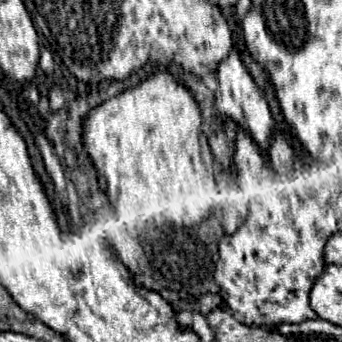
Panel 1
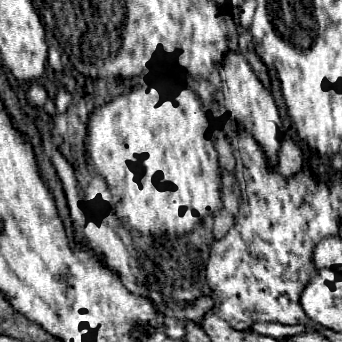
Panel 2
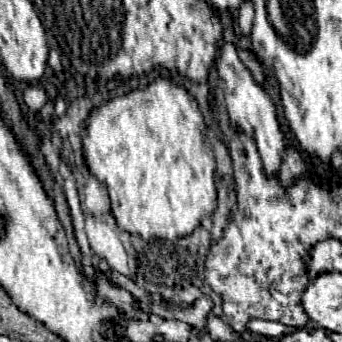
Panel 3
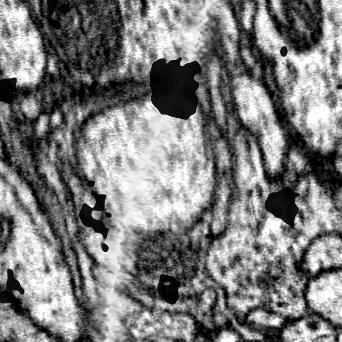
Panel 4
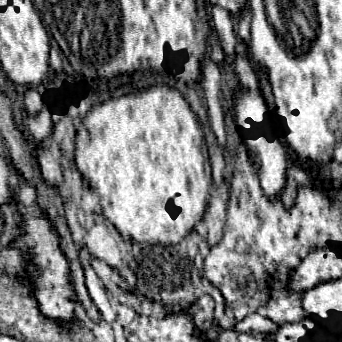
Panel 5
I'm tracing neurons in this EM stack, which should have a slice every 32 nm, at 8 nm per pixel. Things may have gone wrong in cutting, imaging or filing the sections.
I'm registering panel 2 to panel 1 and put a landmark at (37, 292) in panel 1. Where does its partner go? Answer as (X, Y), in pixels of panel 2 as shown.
(29, 295)

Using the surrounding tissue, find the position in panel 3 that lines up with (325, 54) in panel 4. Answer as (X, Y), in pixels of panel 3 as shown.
(322, 62)

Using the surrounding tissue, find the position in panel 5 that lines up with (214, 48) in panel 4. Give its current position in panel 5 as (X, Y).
(214, 56)

